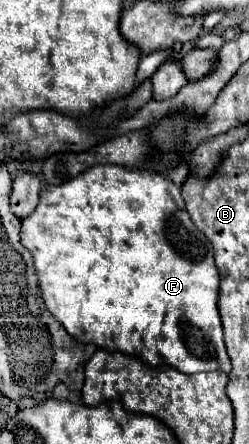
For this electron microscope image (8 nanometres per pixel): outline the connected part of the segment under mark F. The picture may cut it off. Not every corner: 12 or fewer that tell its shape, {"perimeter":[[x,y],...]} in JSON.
{"perimeter":[[96,164],[22,218],[72,338],[230,374],[180,188]]}

